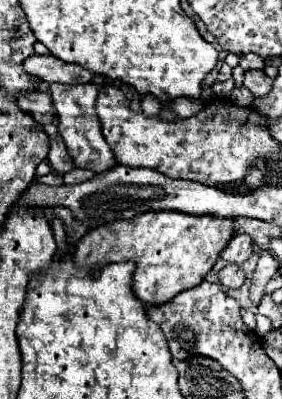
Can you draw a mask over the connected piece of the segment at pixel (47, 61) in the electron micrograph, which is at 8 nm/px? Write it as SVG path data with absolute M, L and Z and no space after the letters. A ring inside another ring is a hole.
M32 55L24 61L24 71L44 79L46 83L66 83L66 85L76 85L76 83L90 83L94 75L88 69L82 69L80 65L70 65L54 55Z

